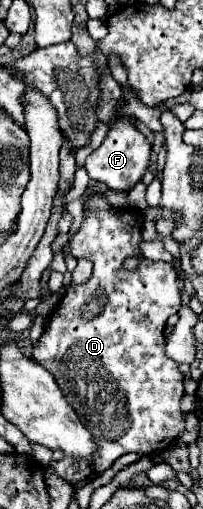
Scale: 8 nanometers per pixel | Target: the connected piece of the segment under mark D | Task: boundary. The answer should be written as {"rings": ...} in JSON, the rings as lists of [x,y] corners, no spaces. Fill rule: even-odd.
{"rings":[[[94,196],[88,200],[84,216],[86,218],[82,226],[72,236],[70,244],[74,258],[92,260],[92,276],[86,280],[86,284],[66,290],[50,316],[46,332],[32,352],[32,358],[54,374],[66,400],[80,414],[80,420],[90,428],[98,446],[98,452],[92,458],[64,458],[60,462],[48,464],[46,474],[56,474],[68,484],[80,484],[94,474],[102,474],[116,462],[116,458],[128,452],[138,452],[142,456],[152,452],[150,456],[156,456],[158,452],[170,448],[174,440],[186,430],[186,412],[180,408],[180,400],[184,396],[182,374],[178,364],[174,364],[174,360],[170,360],[164,350],[166,320],[180,308],[176,272],[168,262],[152,262],[142,258],[138,244],[142,240],[144,216],[140,210],[114,210],[104,196]],[[126,256],[140,258],[140,264],[132,272],[124,268]]]}

